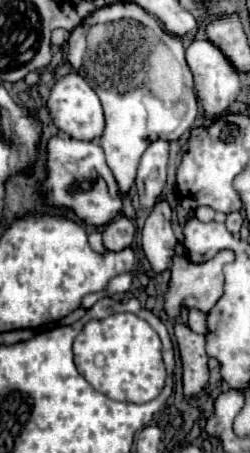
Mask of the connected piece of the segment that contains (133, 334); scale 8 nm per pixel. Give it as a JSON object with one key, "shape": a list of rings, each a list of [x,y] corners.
{"shape":[[[131,313],[88,322],[73,342],[75,366],[81,376],[101,394],[123,402],[149,402],[165,386],[165,362],[157,332]]]}

